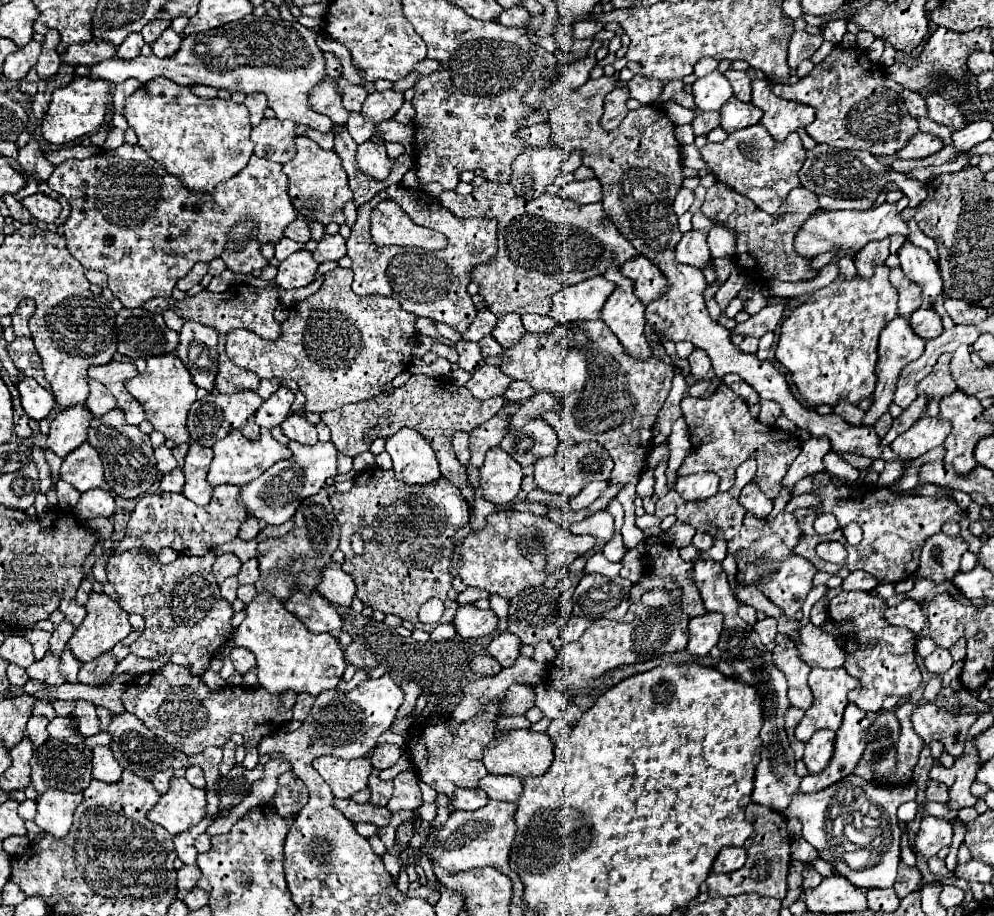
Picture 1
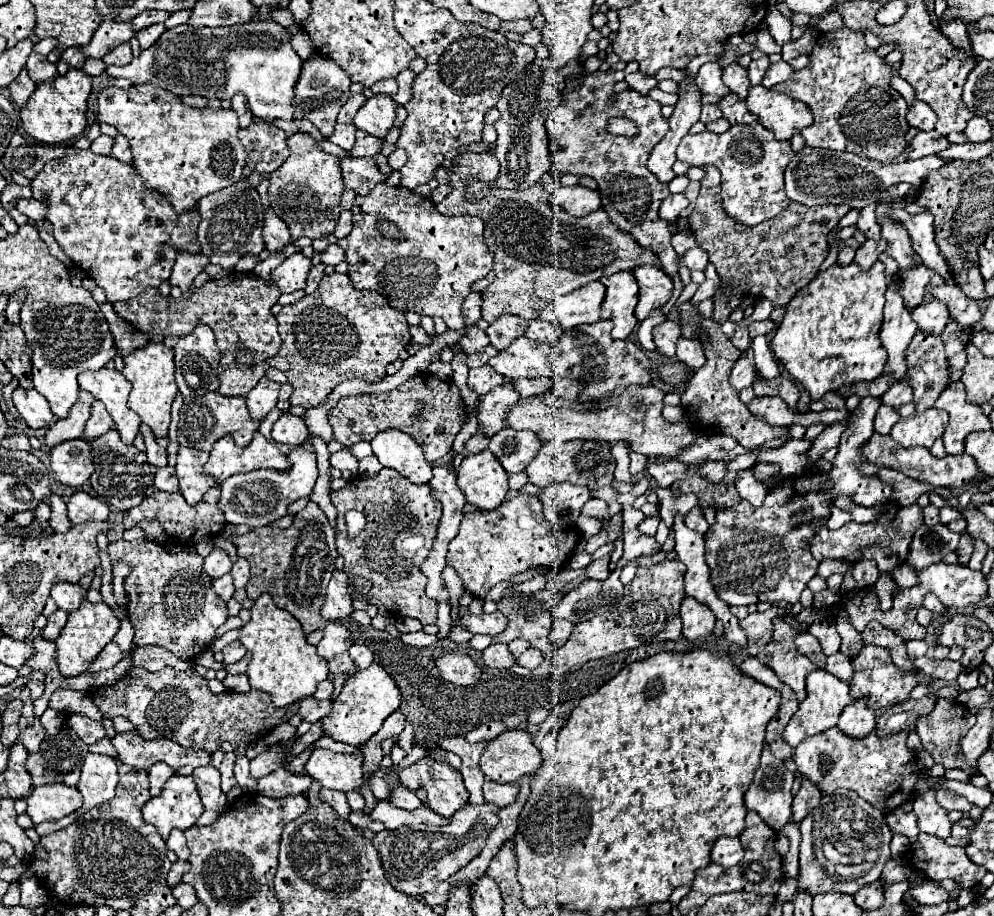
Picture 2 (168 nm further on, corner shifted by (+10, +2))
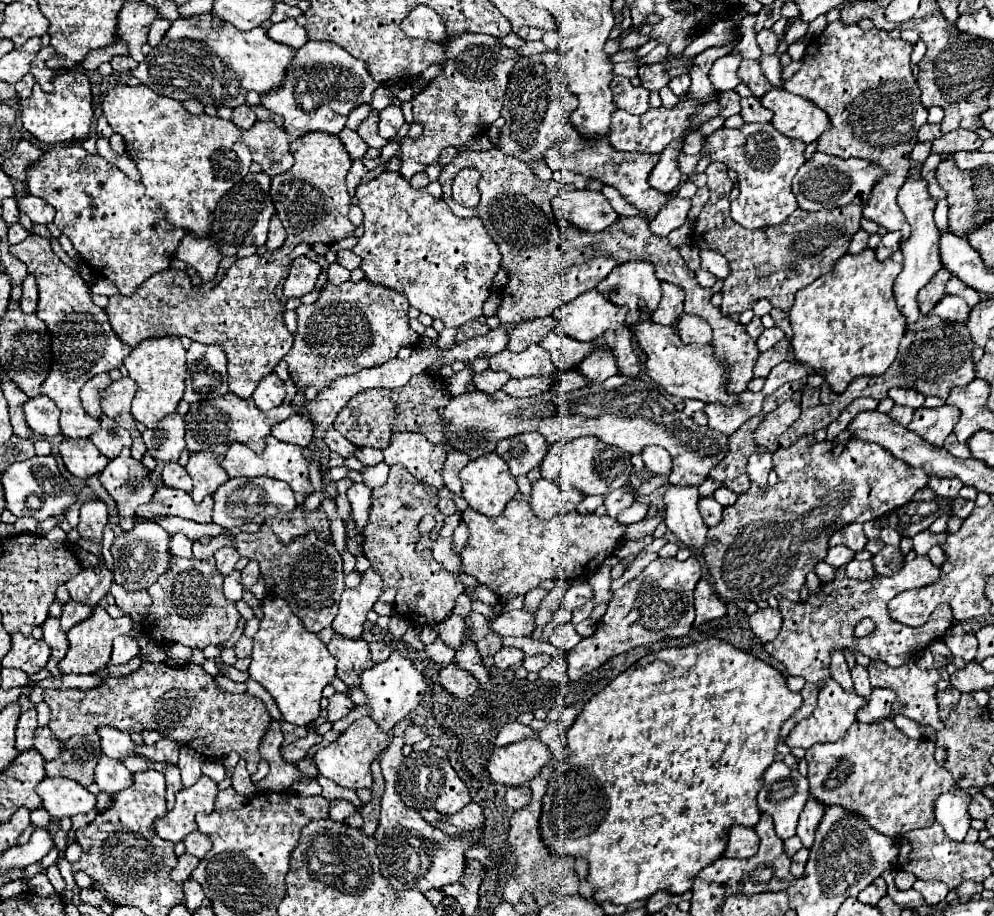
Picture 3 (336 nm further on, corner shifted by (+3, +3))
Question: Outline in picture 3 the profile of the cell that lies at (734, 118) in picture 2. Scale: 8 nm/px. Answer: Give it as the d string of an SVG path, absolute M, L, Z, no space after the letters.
M741 98L741 116L745 122L771 122L773 114L761 106L759 98Z

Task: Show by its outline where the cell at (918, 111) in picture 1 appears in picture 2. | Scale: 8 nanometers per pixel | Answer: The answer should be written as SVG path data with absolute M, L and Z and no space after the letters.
M916 99L910 109L908 109L908 123L912 127L918 127L920 131L930 131L934 129L934 123L936 123L936 113L920 99Z

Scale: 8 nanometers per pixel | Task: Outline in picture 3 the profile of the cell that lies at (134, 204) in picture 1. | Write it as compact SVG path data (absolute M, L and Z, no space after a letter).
M53 146L49 148L41 160L37 160L27 170L27 188L29 194L35 194L47 200L55 208L55 226L65 234L75 250L83 256L85 264L91 268L95 276L107 278L115 282L121 294L131 296L139 284L151 278L157 272L169 268L169 262L179 246L179 240L187 234L181 228L167 224L159 204L145 196L145 188L139 182L133 182L127 174L123 174L117 166L103 160L101 156L91 156L83 146Z

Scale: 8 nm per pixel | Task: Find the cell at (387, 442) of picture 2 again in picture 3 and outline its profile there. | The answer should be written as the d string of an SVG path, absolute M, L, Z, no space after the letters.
M395 432L391 434L391 446L385 448L385 464L403 464L417 480L423 480L437 490L445 488L443 484L443 464L447 450L441 444L429 442L423 434L415 432Z

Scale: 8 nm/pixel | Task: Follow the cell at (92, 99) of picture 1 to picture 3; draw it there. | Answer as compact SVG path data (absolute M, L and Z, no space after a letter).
M71 70L63 76L53 78L55 90L51 94L43 92L37 84L29 98L21 100L21 124L29 130L39 142L55 144L55 142L71 142L71 140L85 140L91 128L91 84L83 72Z

